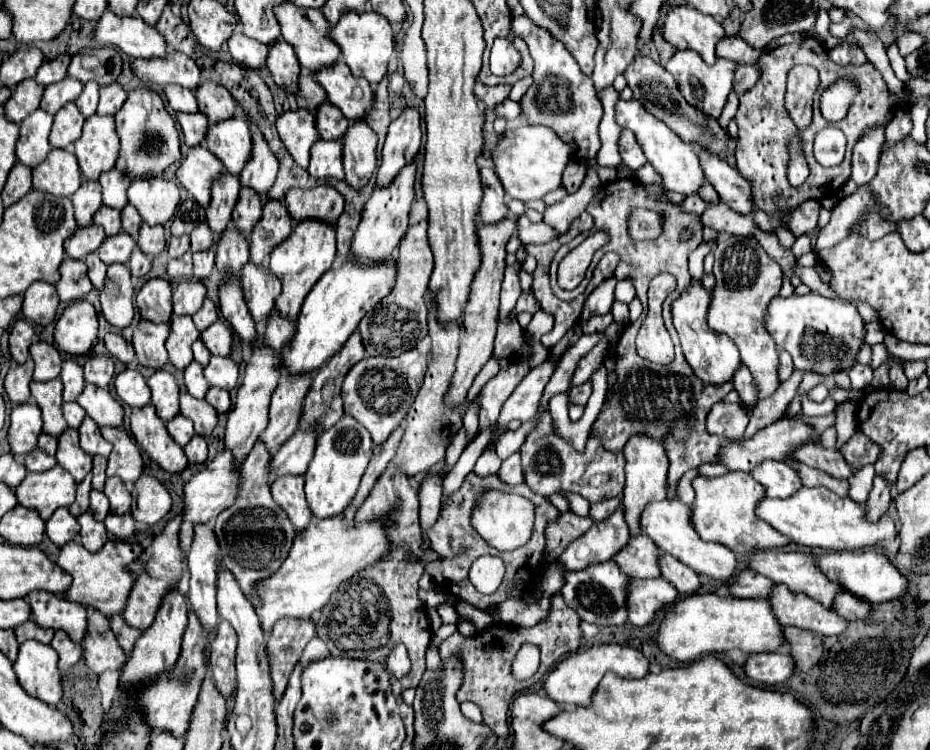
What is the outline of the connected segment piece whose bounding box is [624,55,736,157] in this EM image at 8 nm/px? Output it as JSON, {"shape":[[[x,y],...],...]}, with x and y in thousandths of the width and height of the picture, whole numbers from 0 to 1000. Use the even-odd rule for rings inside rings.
{"shape":[[[682,76],[680,87],[671,95],[671,103],[675,108],[675,116],[682,121],[682,132],[686,132],[692,145],[697,151],[701,151],[703,156],[708,156],[710,161],[714,161],[720,172],[725,172],[725,177],[729,177],[738,191],[746,188],[755,196],[759,196],[761,201],[774,207],[774,209],[781,209],[781,204],[787,204],[789,201],[789,188],[785,188],[783,177],[772,167],[770,159],[748,148],[744,140],[740,140],[729,116],[725,113],[725,103],[705,81],[701,81],[699,76]]]}

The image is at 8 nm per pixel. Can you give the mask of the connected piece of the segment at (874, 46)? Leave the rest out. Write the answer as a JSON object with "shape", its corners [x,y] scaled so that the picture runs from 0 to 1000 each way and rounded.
{"shape":[[[918,41],[918,49],[927,57],[927,68],[931,71],[933,81],[938,87],[948,87],[948,92],[957,92],[957,84],[955,84],[955,76],[953,76],[953,65],[948,60],[948,55],[940,47],[940,44],[931,44],[931,41]]]}

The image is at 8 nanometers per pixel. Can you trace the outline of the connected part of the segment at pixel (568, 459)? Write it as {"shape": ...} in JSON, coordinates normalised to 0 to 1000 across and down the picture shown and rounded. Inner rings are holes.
{"shape":[[[585,545],[581,553],[581,564],[572,577],[568,577],[563,593],[559,596],[561,623],[566,631],[566,647],[585,660],[594,660],[598,655],[615,655],[632,665],[634,671],[643,671],[649,665],[665,663],[671,652],[671,607],[669,601],[654,601],[647,596],[645,583],[632,580],[628,601],[619,601],[613,588],[604,585],[596,567],[591,548]]]}

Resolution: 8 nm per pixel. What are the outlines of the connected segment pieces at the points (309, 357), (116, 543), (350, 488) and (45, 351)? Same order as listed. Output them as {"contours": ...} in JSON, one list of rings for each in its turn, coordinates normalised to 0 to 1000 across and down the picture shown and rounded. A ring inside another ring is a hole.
{"contours":[[[[372,345],[363,359],[351,361],[327,399],[327,407],[320,417],[318,444],[303,465],[303,489],[312,500],[342,495],[357,473],[361,473],[368,465],[374,449],[385,439],[385,431],[391,423],[391,417],[396,417],[406,401],[415,396],[424,375],[424,345],[400,356],[391,356],[378,345]]],[[[86,719],[73,721],[73,727],[65,729],[65,737],[60,745],[60,753],[77,769],[75,783],[71,785],[71,791],[67,796],[73,801],[92,807],[92,809],[101,809],[103,815],[108,815],[116,823],[129,817],[129,812],[133,812],[135,796],[142,785],[142,764],[138,764],[133,756],[138,751],[146,748],[146,743],[151,737],[153,737],[151,727],[129,721],[129,719],[116,719],[114,727],[105,737],[97,737],[95,732],[90,732]]],[[[370,553],[361,567],[357,567],[357,572],[346,575],[342,580],[338,609],[327,633],[329,665],[333,673],[333,681],[342,692],[361,689],[372,679],[372,673],[383,660],[387,639],[398,617],[400,596],[402,591],[398,585],[398,577],[381,556],[374,556],[374,553]]],[[[39,455],[32,463],[32,473],[39,484],[39,489],[37,489],[39,508],[54,508],[54,505],[60,505],[65,500],[67,476],[58,460],[54,460],[49,455]]]]}

